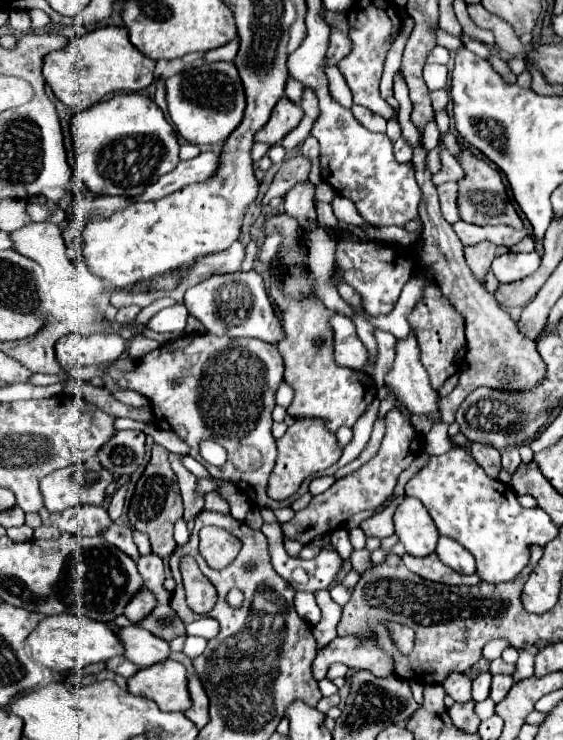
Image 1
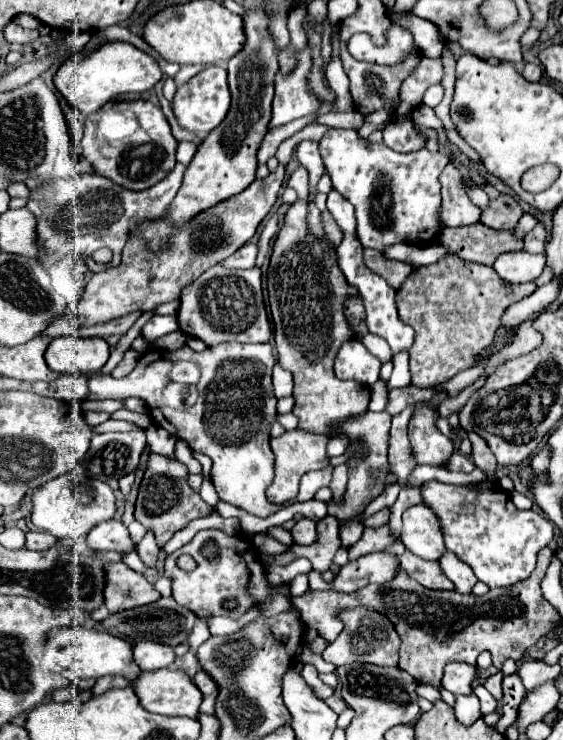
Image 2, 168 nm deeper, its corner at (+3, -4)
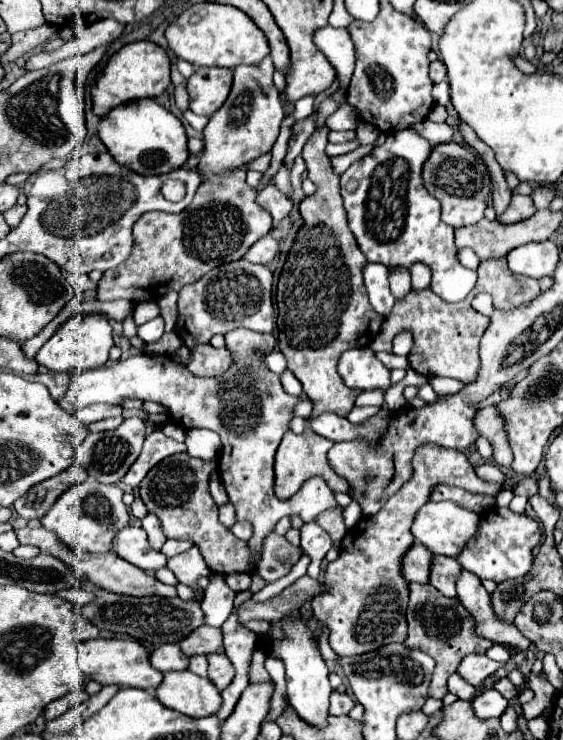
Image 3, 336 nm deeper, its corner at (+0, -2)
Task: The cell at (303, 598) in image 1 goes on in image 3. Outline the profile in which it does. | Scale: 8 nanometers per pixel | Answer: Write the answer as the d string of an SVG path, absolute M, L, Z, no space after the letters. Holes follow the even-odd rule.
M313 522L301 526L301 550L311 558L311 564L307 570L307 574L311 578L319 576L319 564L325 558L325 552L331 548L331 544L333 542L331 542L329 534L321 526L317 526Z

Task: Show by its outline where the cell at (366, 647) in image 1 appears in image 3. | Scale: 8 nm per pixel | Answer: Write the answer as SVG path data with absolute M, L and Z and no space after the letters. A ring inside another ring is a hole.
M421 446L421 450L413 456L413 468L415 474L405 484L397 494L385 502L385 506L377 512L377 516L361 518L351 530L347 530L345 538L341 540L341 552L335 562L329 562L327 572L325 572L325 586L327 590L317 594L311 604L313 612L329 628L329 644L339 656L357 656L363 652L377 650L379 646L385 646L389 642L405 642L407 638L407 620L405 620L405 610L409 604L409 582L403 578L401 566L403 566L403 556L405 552L415 544L415 536L411 532L411 524L415 514L423 504L429 502L431 490L439 484L449 484L449 486L459 486L469 492L485 492L485 494L495 494L501 484L489 484L483 482L477 474L475 468L469 464L465 454L457 454L453 450L439 450L439 446Z

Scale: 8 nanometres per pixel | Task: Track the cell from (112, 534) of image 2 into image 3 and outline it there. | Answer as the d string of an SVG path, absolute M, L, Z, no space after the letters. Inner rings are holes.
M127 526L125 530L121 530L121 534L117 534L115 552L119 554L119 558L131 562L133 566L149 574L157 572L159 568L165 568L169 560L163 552L149 546L147 534L145 530L141 530L141 526Z

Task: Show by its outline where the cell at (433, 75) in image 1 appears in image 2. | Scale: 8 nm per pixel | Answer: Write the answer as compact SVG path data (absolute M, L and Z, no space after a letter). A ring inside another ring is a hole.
M440 84L430 86L430 88L426 90L426 94L424 94L424 104L428 104L430 108L434 108L434 106L442 100L442 94L444 94L444 90L442 90Z

